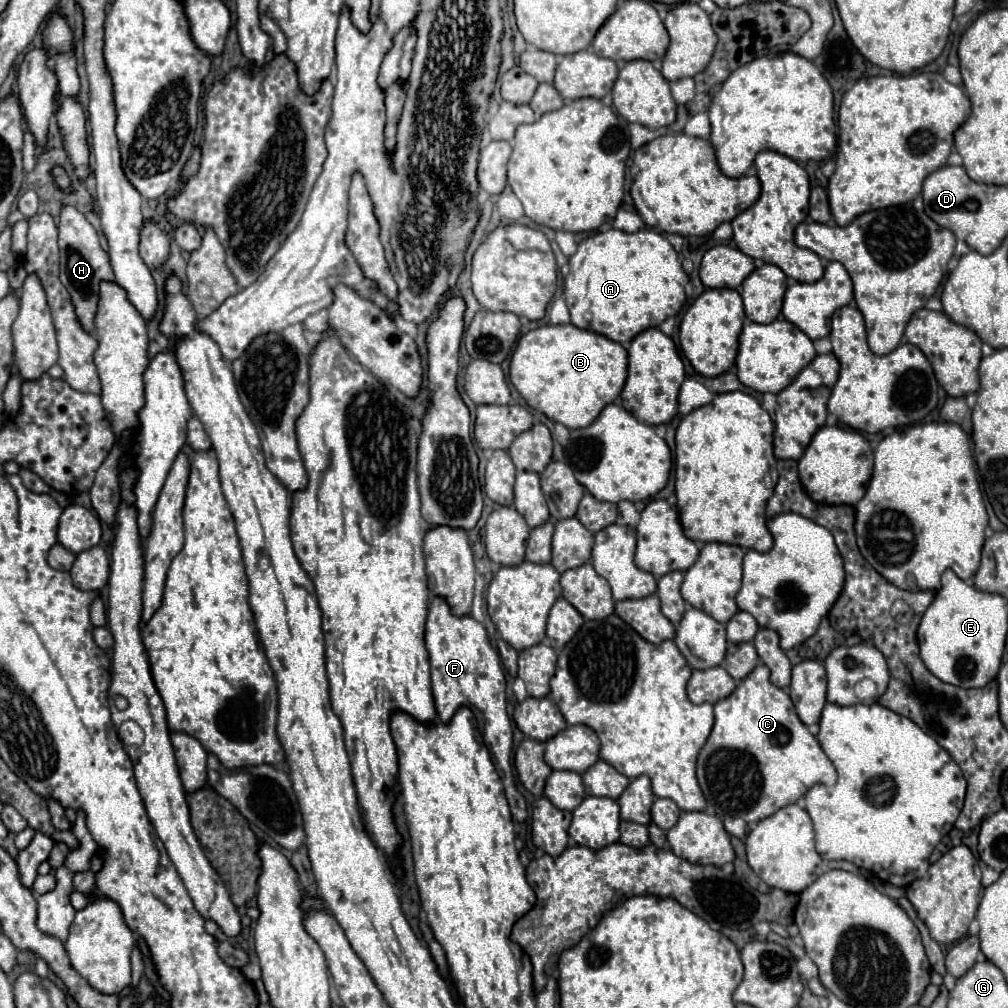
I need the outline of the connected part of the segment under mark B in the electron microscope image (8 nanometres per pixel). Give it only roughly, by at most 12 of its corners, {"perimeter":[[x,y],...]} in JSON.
{"perimeter":[[572,323],[520,337],[510,381],[582,429],[626,383],[620,343]]}

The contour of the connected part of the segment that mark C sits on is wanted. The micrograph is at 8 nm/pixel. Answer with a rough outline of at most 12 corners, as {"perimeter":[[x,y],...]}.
{"perimeter":[[766,665],[714,705],[698,783],[758,823],[836,769]]}

